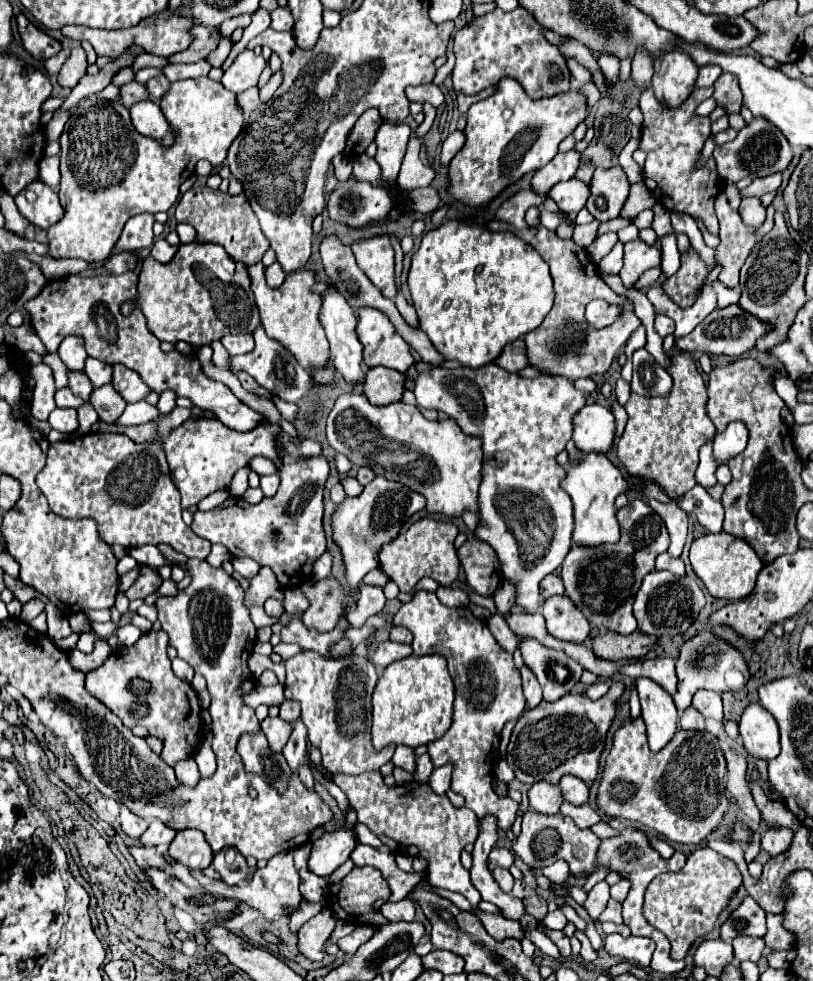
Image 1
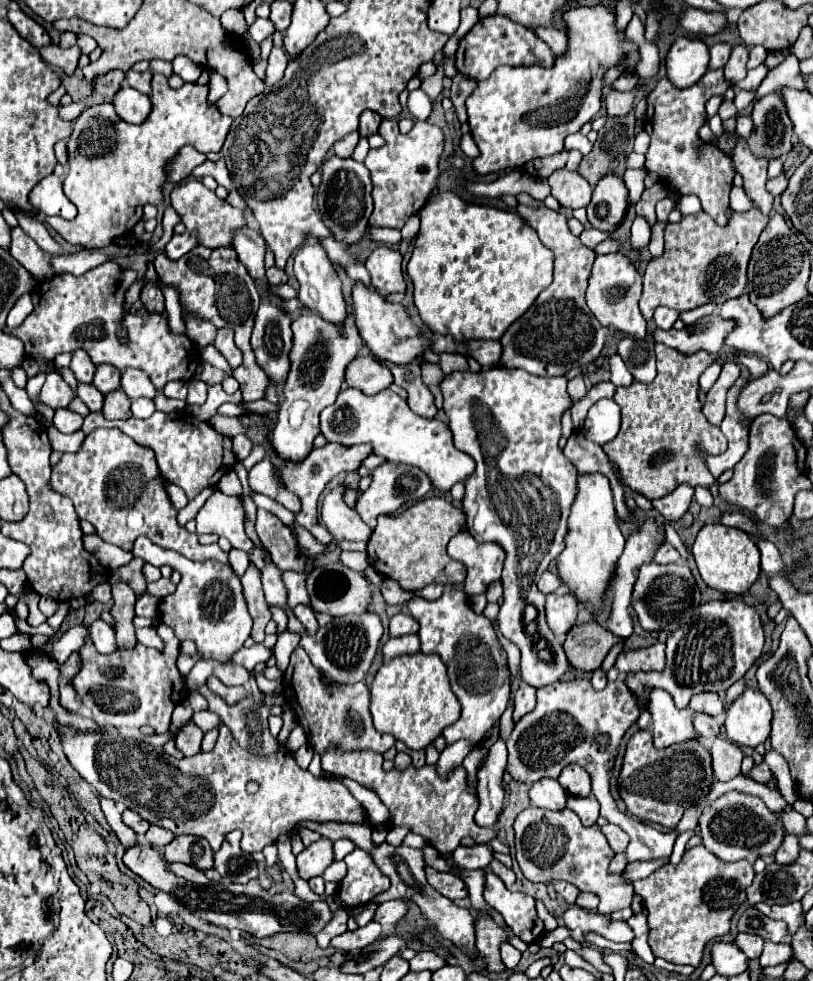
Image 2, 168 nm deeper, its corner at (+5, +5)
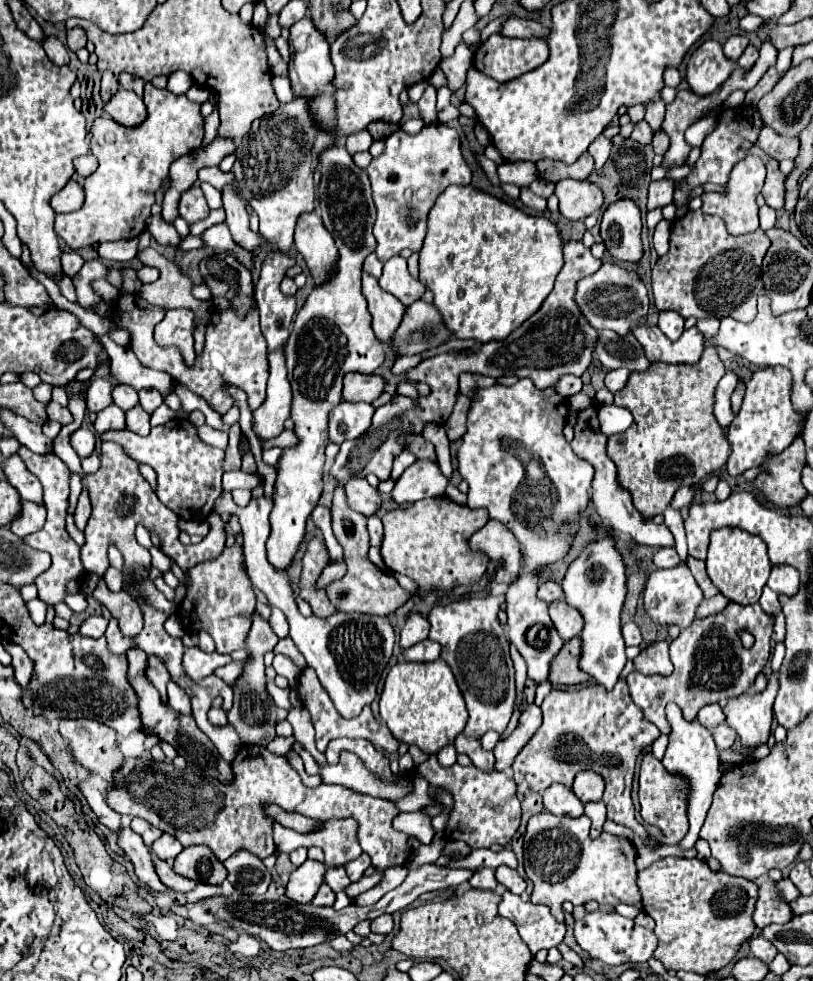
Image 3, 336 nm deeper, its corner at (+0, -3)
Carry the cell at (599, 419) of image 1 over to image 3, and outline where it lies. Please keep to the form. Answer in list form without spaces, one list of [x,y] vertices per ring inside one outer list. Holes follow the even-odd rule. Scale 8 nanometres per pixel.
[[[600,406],[598,408],[598,420],[600,420],[600,430],[604,436],[620,434],[632,424],[632,414],[626,408],[618,406]]]

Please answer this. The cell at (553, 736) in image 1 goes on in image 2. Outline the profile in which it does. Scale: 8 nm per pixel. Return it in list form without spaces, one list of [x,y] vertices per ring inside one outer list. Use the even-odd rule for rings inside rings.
[[[577,676],[577,678],[559,680],[555,684],[539,688],[535,710],[531,714],[525,714],[515,724],[511,736],[507,738],[507,750],[509,750],[507,772],[517,782],[533,784],[541,778],[559,778],[561,770],[567,764],[579,764],[585,770],[589,770],[591,780],[593,780],[593,796],[601,804],[601,816],[607,818],[607,822],[621,826],[631,836],[631,842],[625,850],[629,862],[671,856],[677,836],[685,830],[697,828],[697,820],[703,814],[703,810],[709,806],[709,802],[719,798],[723,792],[731,790],[729,782],[713,780],[715,784],[709,786],[709,792],[703,800],[703,804],[687,810],[687,814],[683,816],[679,826],[671,832],[659,832],[653,826],[621,812],[611,796],[611,788],[609,788],[611,774],[609,772],[615,764],[619,744],[621,744],[625,732],[631,728],[631,724],[635,724],[639,720],[639,714],[641,714],[641,708],[633,700],[633,694],[627,690],[623,680],[609,682],[601,692],[597,692],[597,690],[593,690],[593,686],[587,678]]]

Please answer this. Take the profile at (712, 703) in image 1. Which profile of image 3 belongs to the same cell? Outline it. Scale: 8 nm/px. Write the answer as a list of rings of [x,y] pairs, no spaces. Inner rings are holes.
[[[708,704],[704,706],[696,720],[702,724],[702,726],[718,726],[720,722],[724,722],[724,712],[722,712],[722,706],[720,704]]]

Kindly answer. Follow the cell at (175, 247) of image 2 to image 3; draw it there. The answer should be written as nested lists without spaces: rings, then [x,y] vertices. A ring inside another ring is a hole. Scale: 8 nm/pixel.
[[[216,224],[210,226],[208,230],[204,230],[200,234],[204,248],[212,248],[212,250],[228,250],[228,252],[236,252],[236,244],[232,240],[232,236],[228,234],[228,226],[226,224]]]

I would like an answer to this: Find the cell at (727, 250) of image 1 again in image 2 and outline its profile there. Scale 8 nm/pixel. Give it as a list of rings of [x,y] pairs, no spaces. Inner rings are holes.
[[[729,210],[729,214],[731,222],[727,226],[719,226],[705,212],[683,216],[677,224],[667,224],[665,252],[659,258],[651,258],[643,276],[643,298],[639,308],[645,320],[653,318],[657,306],[668,306],[681,313],[709,302],[723,304],[745,292],[751,250],[767,224],[767,216],[759,210],[741,214]]]

